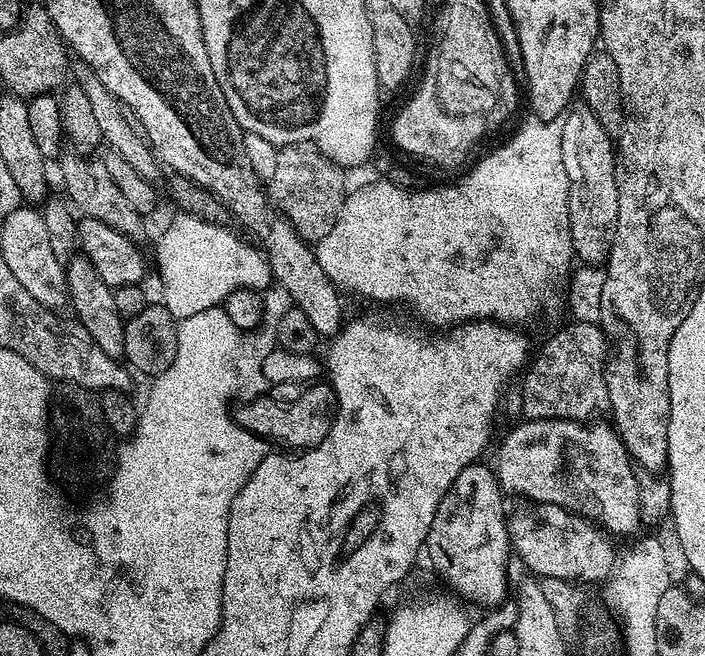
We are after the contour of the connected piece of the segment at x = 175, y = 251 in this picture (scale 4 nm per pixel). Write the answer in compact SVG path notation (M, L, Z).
M180 212L180 215L174 217L161 234L156 248L158 272L162 282L160 298L167 312L178 322L206 309L219 307L236 290L262 292L273 281L267 258L257 247L248 246L230 231L194 215L196 214L192 212Z

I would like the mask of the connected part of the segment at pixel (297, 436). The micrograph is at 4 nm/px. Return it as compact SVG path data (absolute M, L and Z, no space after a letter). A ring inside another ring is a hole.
M314 382L305 387L306 392L302 393L294 402L290 404L280 404L278 401L266 396L253 397L252 399L239 403L232 411L231 416L236 424L242 429L246 429L251 435L276 444L280 444L286 450L307 450L316 448L329 436L329 430L332 428L333 421L318 411L320 406L328 405L334 400L331 394L331 385L329 383Z

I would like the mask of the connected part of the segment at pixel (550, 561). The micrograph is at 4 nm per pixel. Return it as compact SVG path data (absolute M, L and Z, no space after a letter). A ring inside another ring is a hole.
M532 504L511 513L508 520L508 538L520 560L536 578L558 578L577 585L607 581L617 569L618 553L607 540L609 537L595 523L583 520L583 515L565 507Z

